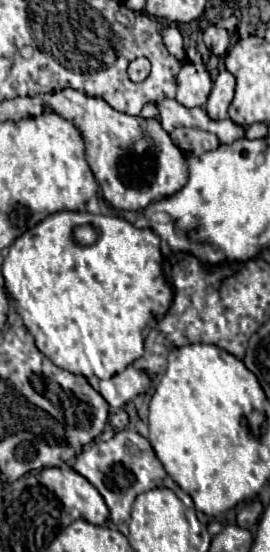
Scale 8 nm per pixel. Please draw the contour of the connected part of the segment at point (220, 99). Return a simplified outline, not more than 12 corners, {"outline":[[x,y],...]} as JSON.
{"outline":[[222,70],[206,102],[212,120],[228,118],[234,76]]}

